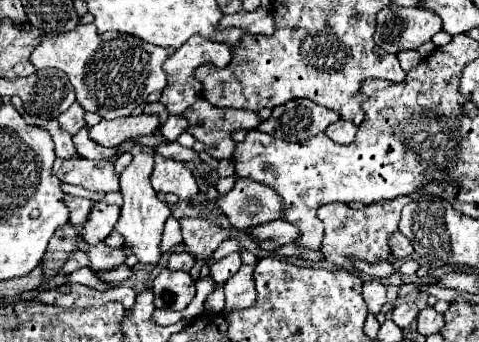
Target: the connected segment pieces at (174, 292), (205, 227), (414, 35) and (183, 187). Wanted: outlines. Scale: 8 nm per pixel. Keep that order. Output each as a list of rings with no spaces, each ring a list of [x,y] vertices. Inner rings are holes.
[[[163,269],[153,281],[153,293],[155,307],[183,311],[195,297],[195,283],[189,277],[189,273],[183,271],[171,273],[169,269]]]
[[[183,217],[179,219],[181,223],[181,233],[183,233],[183,243],[187,249],[199,255],[199,265],[203,265],[203,257],[211,255],[225,239],[231,237],[229,229],[223,229],[219,223],[201,219],[201,217]]]
[[[389,5],[377,13],[375,43],[387,53],[417,49],[441,31],[441,21],[425,7]]]
[[[155,155],[155,169],[151,175],[151,185],[157,193],[173,193],[179,199],[189,199],[199,193],[193,173],[179,161],[163,159]]]

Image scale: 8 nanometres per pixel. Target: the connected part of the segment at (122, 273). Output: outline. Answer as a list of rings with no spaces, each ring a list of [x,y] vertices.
[[[119,265],[117,269],[111,269],[111,271],[101,271],[99,279],[101,281],[109,281],[109,283],[119,283],[119,281],[125,281],[133,275],[133,269],[127,267],[127,265]]]

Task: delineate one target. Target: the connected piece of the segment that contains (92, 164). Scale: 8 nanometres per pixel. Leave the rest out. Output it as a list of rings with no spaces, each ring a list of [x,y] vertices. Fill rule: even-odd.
[[[81,157],[57,159],[53,165],[53,173],[61,181],[85,187],[95,193],[121,191],[119,179],[113,173],[113,163],[109,161],[87,161]]]

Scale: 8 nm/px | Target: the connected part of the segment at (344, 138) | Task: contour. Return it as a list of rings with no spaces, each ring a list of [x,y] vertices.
[[[341,119],[341,121],[337,121],[335,125],[329,125],[325,133],[327,133],[327,137],[333,139],[335,143],[349,145],[349,143],[355,139],[355,131],[357,131],[357,127],[355,127],[353,123]]]

